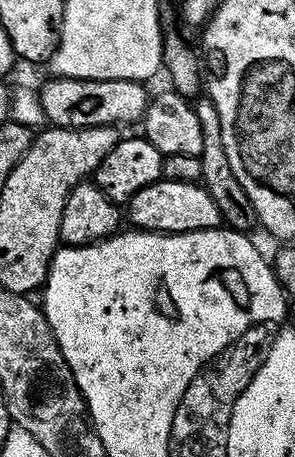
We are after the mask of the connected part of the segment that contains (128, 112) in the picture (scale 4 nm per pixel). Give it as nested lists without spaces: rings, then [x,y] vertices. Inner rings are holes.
[[[52,76],[38,88],[42,110],[49,125],[57,128],[93,128],[121,126],[143,121],[150,92],[138,80],[75,80]]]

